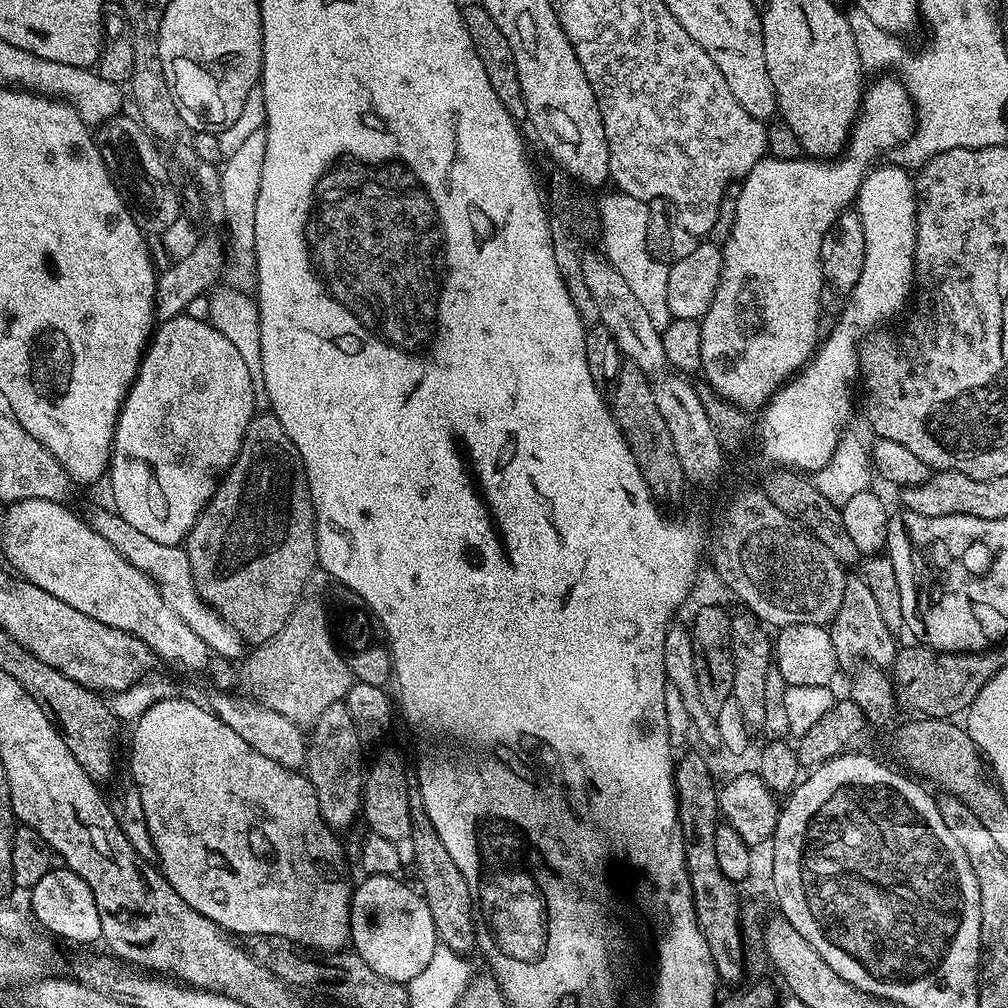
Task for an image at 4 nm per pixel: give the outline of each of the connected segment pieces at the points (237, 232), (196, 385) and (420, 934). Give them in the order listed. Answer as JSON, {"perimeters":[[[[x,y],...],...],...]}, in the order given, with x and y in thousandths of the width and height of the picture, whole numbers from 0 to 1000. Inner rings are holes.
{"perimeters":[[[[263,126],[253,129],[245,140],[223,158],[218,173],[218,192],[216,200],[220,202],[220,210],[226,228],[224,235],[223,261],[221,279],[223,283],[238,290],[247,291],[254,282],[254,249],[252,248],[252,211],[255,207],[257,186],[260,181],[260,166],[264,157]]],[[[186,313],[174,313],[162,318],[152,328],[143,355],[139,358],[135,378],[131,381],[126,393],[123,394],[123,402],[119,404],[119,414],[115,420],[115,430],[111,436],[111,455],[105,469],[105,476],[111,479],[110,503],[113,507],[121,514],[125,514],[125,518],[129,518],[129,522],[135,523],[139,529],[153,534],[153,538],[178,541],[192,522],[192,518],[198,512],[198,507],[210,497],[210,492],[214,489],[214,482],[218,479],[222,469],[234,457],[234,451],[242,440],[244,427],[248,423],[251,413],[255,412],[256,409],[254,389],[256,393],[255,378],[248,375],[248,367],[244,363],[244,359],[236,351],[235,345],[209,319],[196,318]]],[[[390,867],[364,868],[350,880],[346,934],[373,966],[402,977],[426,956],[436,929],[421,889],[397,872]]]]}

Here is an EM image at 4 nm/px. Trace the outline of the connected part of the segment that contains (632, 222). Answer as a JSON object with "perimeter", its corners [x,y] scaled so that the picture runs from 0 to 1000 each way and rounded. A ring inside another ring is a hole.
{"perimeter":[[[614,188],[600,189],[599,195],[594,195],[593,205],[595,207],[595,233],[599,238],[598,253],[603,255],[603,259],[617,272],[617,277],[621,279],[621,284],[629,291],[633,300],[645,312],[645,319],[649,323],[658,327],[663,320],[668,317],[665,312],[665,304],[661,300],[661,276],[663,275],[664,263],[658,258],[654,258],[648,250],[643,247],[643,237],[641,228],[645,220],[643,211],[643,199],[634,198],[625,192]]]}

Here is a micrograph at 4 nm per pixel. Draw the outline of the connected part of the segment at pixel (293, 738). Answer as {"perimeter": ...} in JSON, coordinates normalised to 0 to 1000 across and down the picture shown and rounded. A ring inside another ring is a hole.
{"perimeter":[[[214,685],[210,688],[208,695],[210,707],[220,716],[224,716],[224,720],[228,720],[228,724],[232,724],[232,728],[236,728],[240,736],[252,740],[256,748],[264,748],[264,752],[284,762],[298,764],[303,761],[306,752],[306,735],[303,723],[298,719],[288,716],[286,712],[280,712],[280,708],[241,689],[229,690],[231,688],[226,685]]]}

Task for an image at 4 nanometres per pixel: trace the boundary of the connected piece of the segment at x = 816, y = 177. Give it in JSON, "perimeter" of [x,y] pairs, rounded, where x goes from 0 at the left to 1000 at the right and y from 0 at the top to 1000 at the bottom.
{"perimeter":[[[877,73],[866,79],[869,80],[866,83],[864,80],[857,88],[857,94],[853,100],[853,113],[845,125],[845,133],[841,137],[841,146],[836,154],[832,157],[793,157],[790,159],[773,159],[763,154],[761,157],[752,160],[742,170],[742,174],[738,176],[733,184],[733,187],[735,187],[734,188],[732,188],[730,195],[731,211],[728,212],[727,228],[724,229],[722,238],[716,243],[718,255],[716,256],[712,288],[704,300],[702,310],[694,317],[694,326],[696,327],[696,359],[694,360],[694,369],[697,376],[712,392],[722,396],[723,399],[732,405],[737,407],[745,407],[744,405],[750,405],[749,407],[757,406],[758,402],[765,397],[766,392],[777,381],[781,381],[806,356],[812,344],[812,338],[815,333],[815,328],[813,329],[813,317],[815,318],[813,293],[819,284],[817,273],[815,272],[815,260],[813,259],[815,236],[819,236],[819,228],[823,228],[825,221],[834,212],[846,205],[851,188],[857,180],[857,175],[874,158],[872,155],[876,151],[877,154],[884,152],[886,147],[892,147],[893,144],[898,143],[903,137],[905,130],[909,128],[909,105],[905,102],[905,94],[897,87],[897,82],[885,73]]]}

